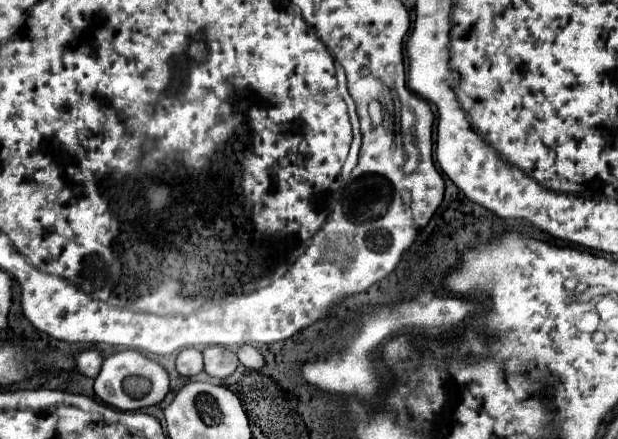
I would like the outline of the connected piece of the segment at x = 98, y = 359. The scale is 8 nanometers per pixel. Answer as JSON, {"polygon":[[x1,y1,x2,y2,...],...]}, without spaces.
{"polygon":[[89,349,89,351,83,351,77,355,77,369,85,375,85,377,91,377,95,379,101,371,101,365,103,365,103,355,95,349]]}

